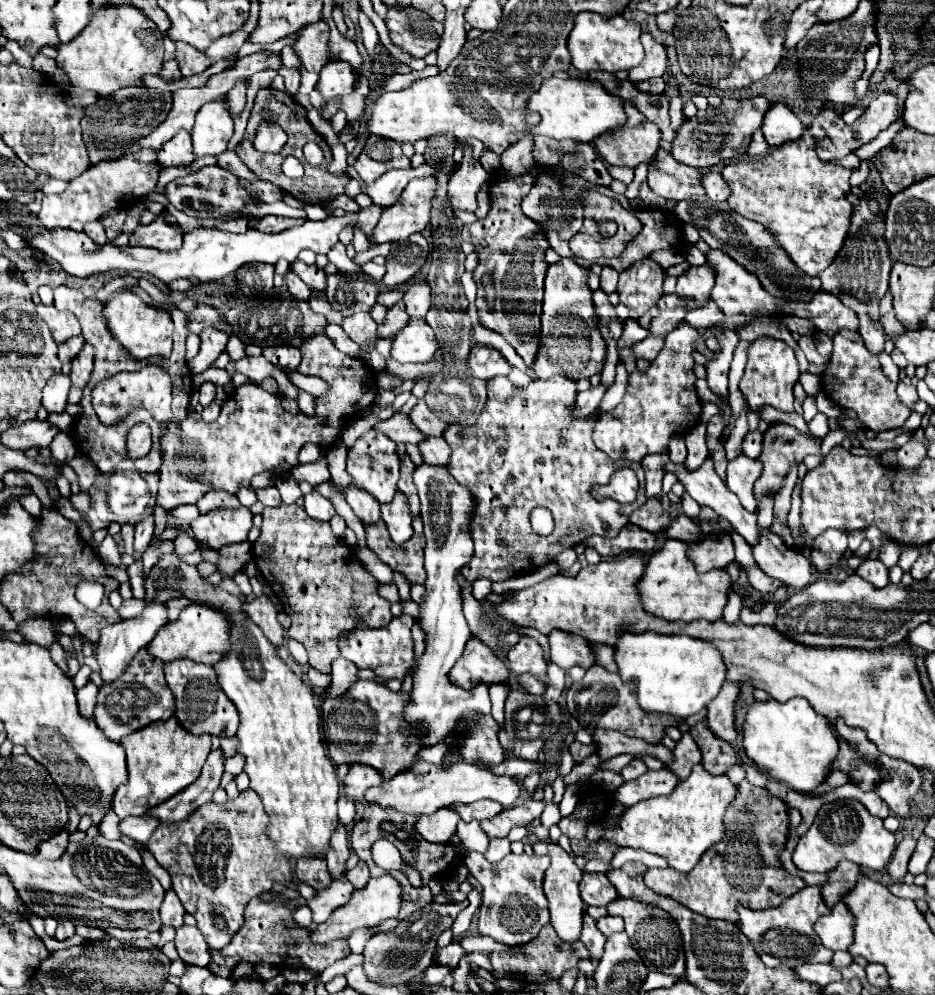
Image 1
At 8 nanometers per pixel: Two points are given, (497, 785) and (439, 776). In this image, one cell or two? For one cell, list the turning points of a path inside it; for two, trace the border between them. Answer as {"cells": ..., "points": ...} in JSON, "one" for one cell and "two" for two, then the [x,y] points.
{"cells":"one","points":[[468,785]]}

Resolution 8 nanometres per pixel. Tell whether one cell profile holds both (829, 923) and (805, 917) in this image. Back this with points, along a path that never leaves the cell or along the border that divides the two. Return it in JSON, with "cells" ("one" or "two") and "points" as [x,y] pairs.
{"cells":"two","points":[[831,909],[830,913],[824,914],[814,924],[814,930],[816,931],[818,938],[822,941],[822,944],[826,948],[833,950],[835,953]]}

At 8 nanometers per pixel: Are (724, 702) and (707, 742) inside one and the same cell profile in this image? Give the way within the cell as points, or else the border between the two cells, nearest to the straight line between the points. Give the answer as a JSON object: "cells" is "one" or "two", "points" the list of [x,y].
{"cells":"two","points":[[705,720],[706,724],[708,725],[708,728],[719,739],[734,744]]}

